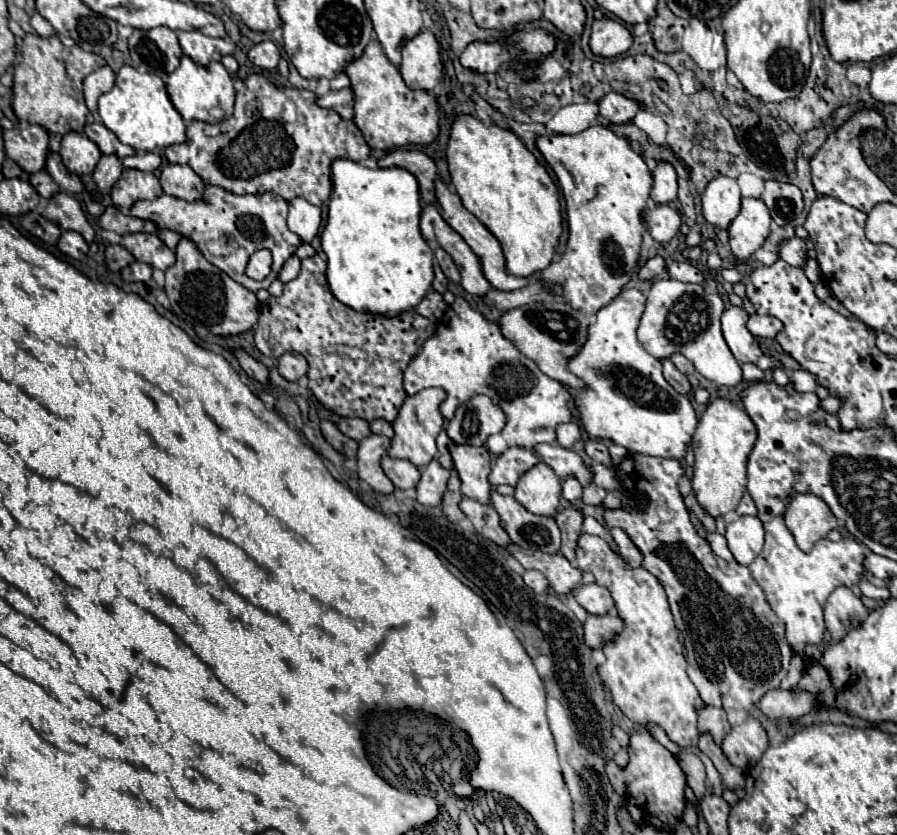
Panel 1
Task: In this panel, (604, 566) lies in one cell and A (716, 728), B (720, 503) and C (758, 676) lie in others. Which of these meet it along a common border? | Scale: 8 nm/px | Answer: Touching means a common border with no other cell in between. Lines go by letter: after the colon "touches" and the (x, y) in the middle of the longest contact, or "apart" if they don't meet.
A: touches (698, 716)
B: apart
C: touches (669, 610)

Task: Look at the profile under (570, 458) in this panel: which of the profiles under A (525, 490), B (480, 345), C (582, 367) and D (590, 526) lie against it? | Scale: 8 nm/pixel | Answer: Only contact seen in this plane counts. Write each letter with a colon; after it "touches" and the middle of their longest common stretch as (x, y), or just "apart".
A: touches (552, 469)
B: touches (542, 442)
C: apart
D: apart

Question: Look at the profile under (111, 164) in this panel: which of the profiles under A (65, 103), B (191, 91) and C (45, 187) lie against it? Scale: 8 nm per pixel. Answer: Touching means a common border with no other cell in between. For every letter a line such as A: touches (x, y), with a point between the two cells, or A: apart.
A: apart
B: apart
C: apart

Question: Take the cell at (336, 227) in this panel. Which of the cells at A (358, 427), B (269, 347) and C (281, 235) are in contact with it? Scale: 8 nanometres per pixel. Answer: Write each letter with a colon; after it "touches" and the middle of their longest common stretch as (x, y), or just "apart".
A: apart
B: touches (350, 306)
C: apart

